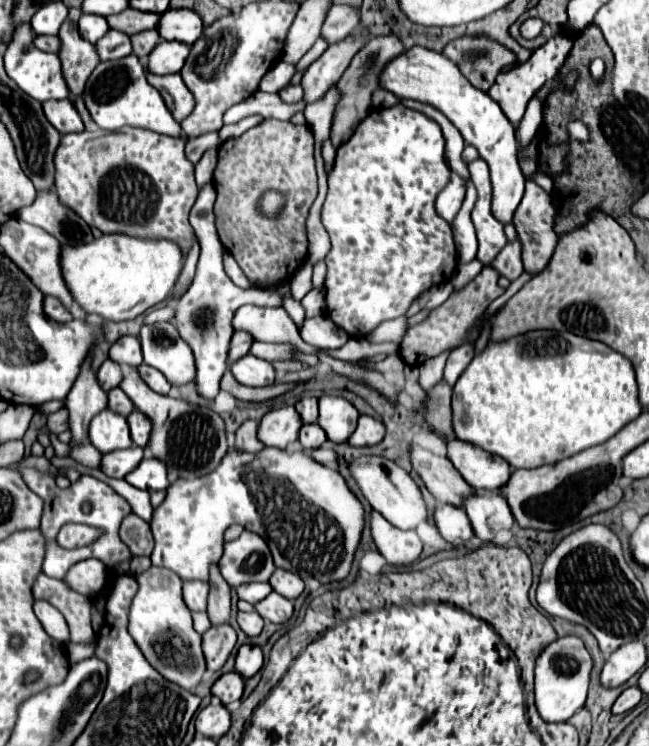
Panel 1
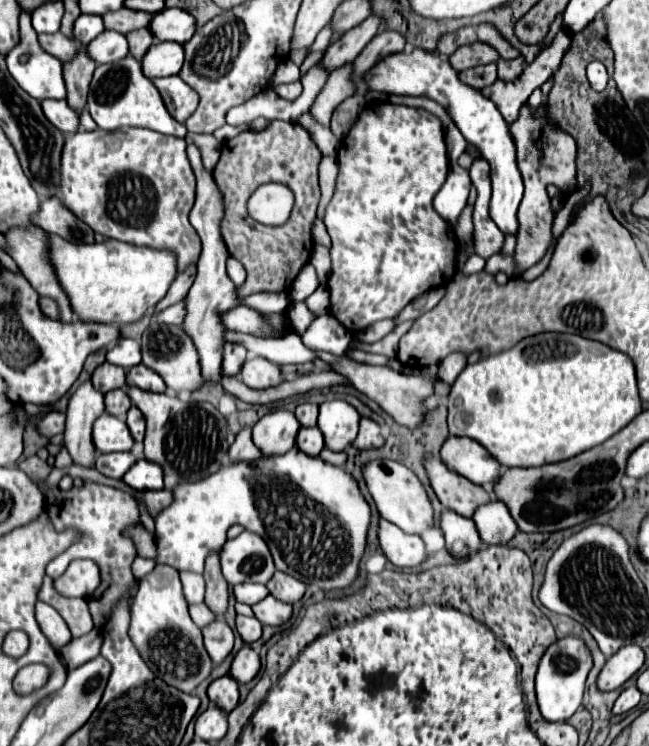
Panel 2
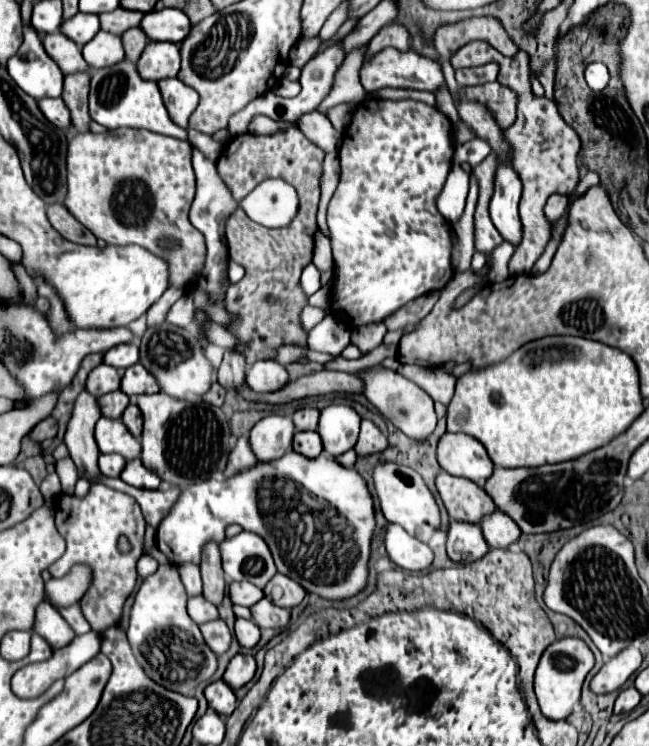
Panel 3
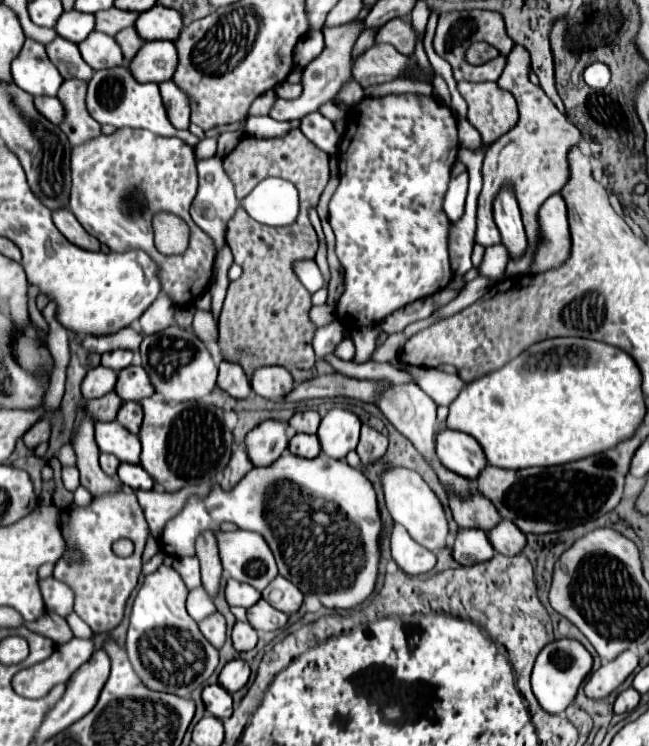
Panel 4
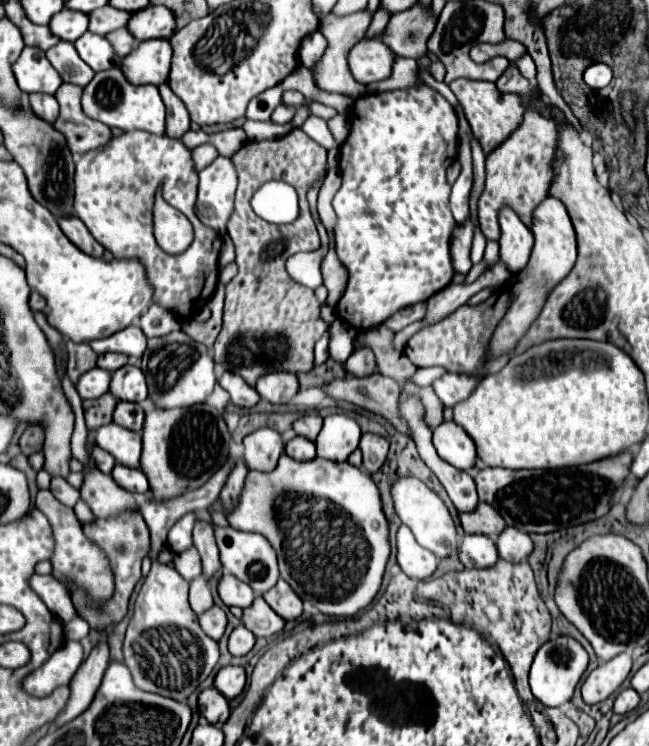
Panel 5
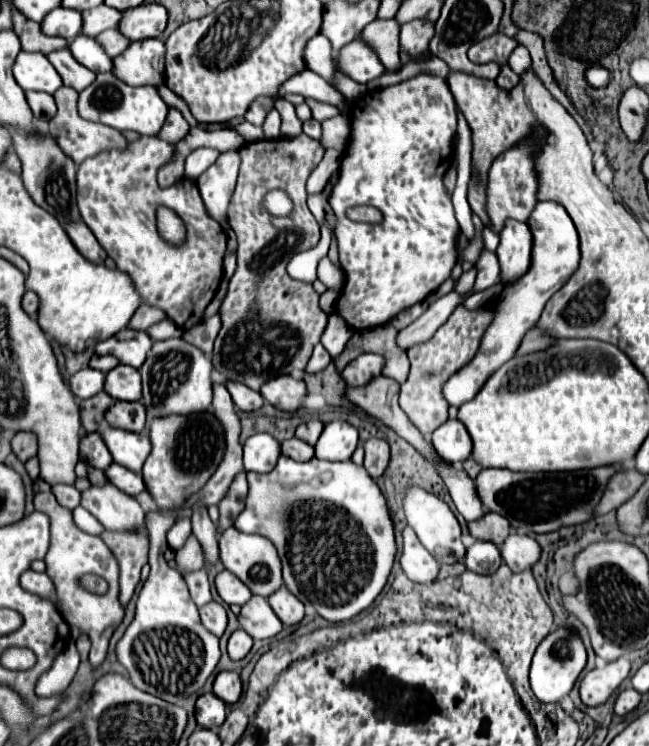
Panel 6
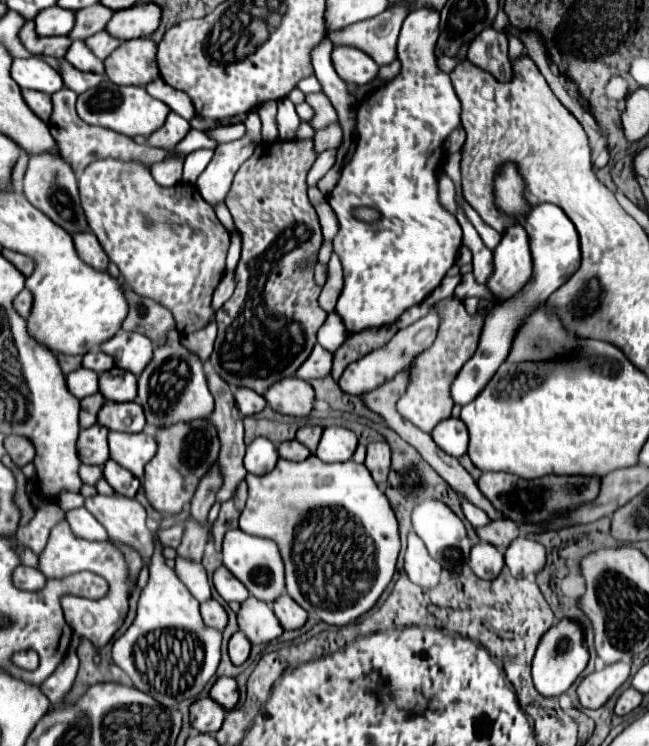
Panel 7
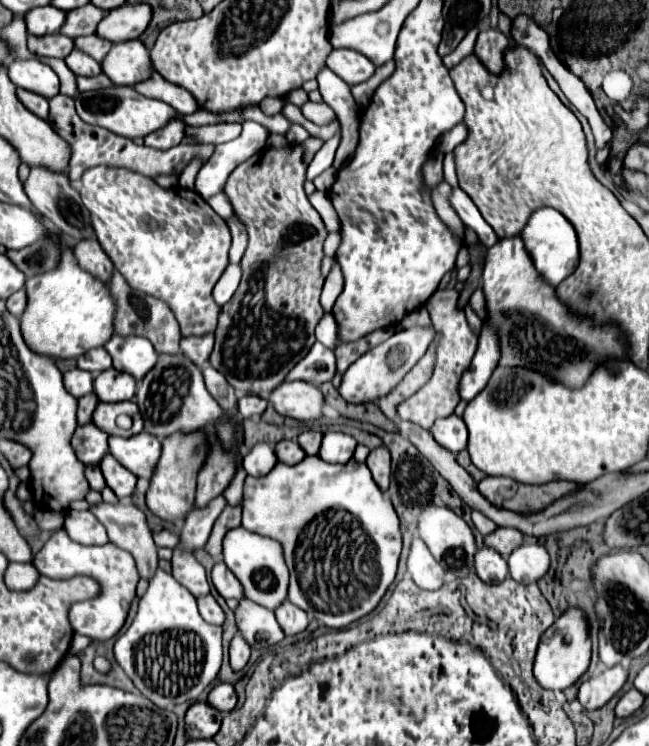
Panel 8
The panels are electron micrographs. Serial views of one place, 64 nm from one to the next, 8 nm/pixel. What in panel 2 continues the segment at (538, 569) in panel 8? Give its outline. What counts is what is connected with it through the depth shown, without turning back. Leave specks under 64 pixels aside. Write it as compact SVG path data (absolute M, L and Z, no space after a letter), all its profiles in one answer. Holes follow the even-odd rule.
M492 498L486 504L480 504L474 510L472 520L474 520L476 528L478 528L480 538L486 544L498 544L500 536L504 538L504 542L508 542L516 534L516 530L518 530L518 526L514 524L506 504L496 500L496 498Z

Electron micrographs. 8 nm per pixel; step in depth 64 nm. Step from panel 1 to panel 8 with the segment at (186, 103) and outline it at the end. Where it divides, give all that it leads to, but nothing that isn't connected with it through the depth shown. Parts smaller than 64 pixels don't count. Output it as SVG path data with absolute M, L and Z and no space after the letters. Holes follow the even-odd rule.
M172 118L164 128L148 134L144 138L144 144L150 148L168 150L168 148L172 148L184 140L184 130L186 130L186 124L180 118Z

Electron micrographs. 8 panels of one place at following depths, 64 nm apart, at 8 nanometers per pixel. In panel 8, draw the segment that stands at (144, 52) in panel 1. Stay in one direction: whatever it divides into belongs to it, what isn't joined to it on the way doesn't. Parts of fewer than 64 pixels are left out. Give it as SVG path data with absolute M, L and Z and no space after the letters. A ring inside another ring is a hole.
M94 34L94 36L82 36L82 40L74 40L74 44L76 44L76 48L82 48L82 52L94 56L94 60L98 60L98 62L102 62L104 56L112 48L112 42L106 40L106 38L100 38L98 34Z

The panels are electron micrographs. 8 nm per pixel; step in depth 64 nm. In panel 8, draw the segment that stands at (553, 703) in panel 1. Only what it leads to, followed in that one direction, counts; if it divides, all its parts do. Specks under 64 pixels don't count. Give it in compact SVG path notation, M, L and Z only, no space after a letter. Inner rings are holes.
M576 608L564 612L540 638L536 660L534 660L534 676L544 690L566 690L570 688L590 664L592 644L588 638L588 622L584 614Z

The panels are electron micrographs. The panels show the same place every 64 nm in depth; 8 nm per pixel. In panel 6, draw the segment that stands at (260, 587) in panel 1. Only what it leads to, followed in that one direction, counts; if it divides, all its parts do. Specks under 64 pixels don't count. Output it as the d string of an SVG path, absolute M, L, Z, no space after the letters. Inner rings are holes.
M224 570L216 576L216 590L226 604L244 606L252 598L250 588L244 582L240 582L234 574L230 574L228 570Z

